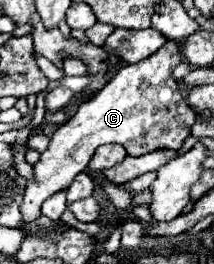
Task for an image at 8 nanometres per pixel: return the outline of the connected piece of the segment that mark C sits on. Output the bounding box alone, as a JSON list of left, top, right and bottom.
[23,42,195,222]

